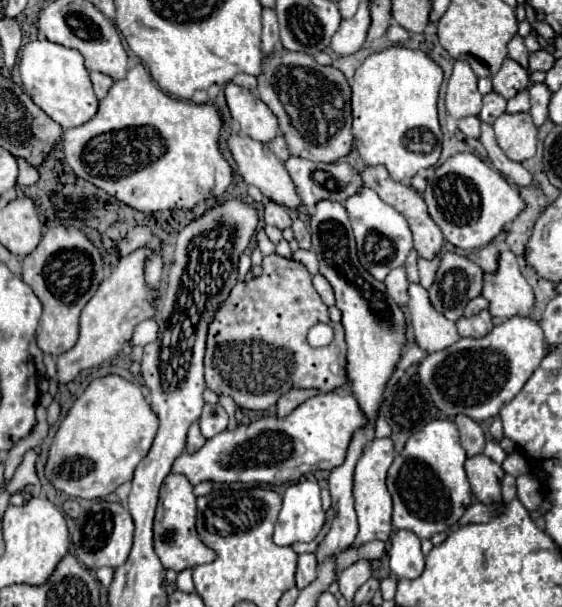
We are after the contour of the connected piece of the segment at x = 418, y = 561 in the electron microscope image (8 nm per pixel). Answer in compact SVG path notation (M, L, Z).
M398 530L394 534L388 556L390 556L390 570L398 578L418 578L424 572L424 554L420 552L420 538L410 530Z

